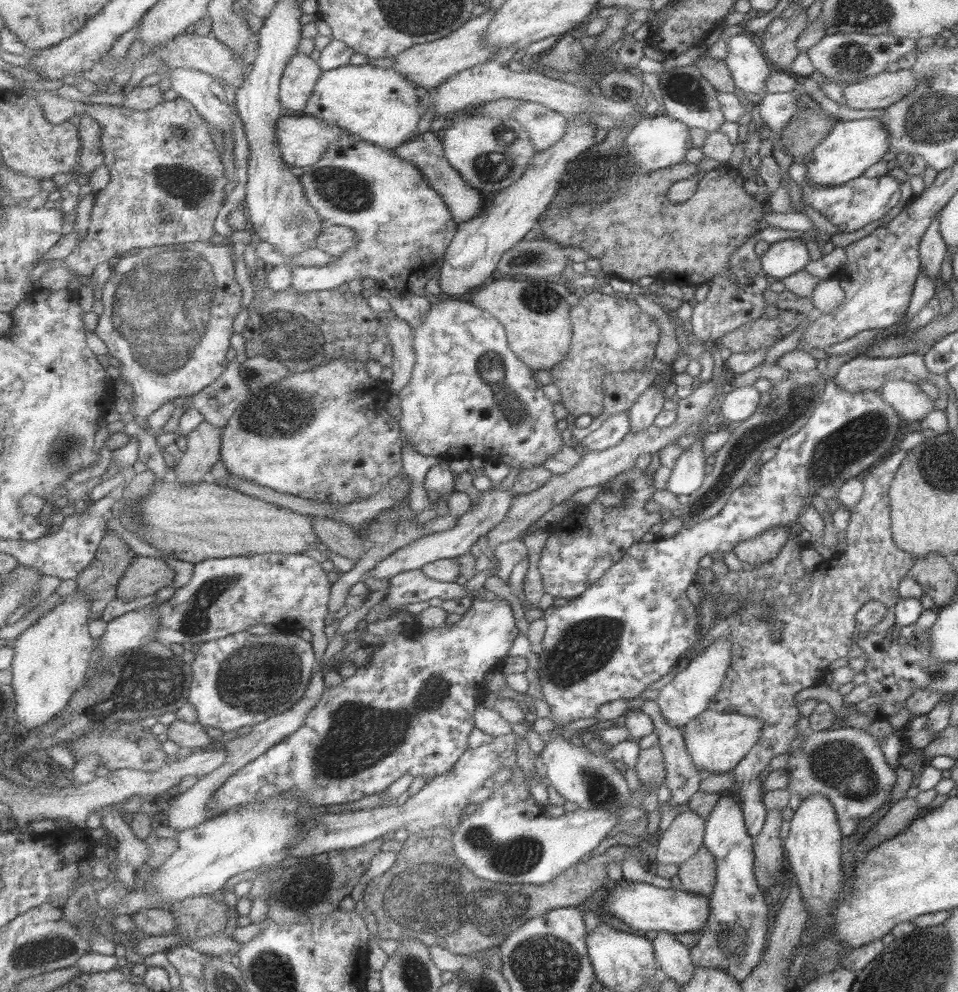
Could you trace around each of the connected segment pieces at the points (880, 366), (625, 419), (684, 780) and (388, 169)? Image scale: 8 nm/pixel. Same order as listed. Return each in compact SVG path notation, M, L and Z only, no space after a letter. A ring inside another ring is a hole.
M912 353L903 357L867 358L859 354L836 370L835 382L840 390L876 390L887 377L897 377L918 385L919 380L929 381L929 372L924 367L922 356Z
M445 298L439 300L437 304L432 304L425 318L423 319L421 326L414 329L415 341L414 350L416 353L416 366L413 369L413 377L409 384L405 386L403 391L397 394L400 401L400 408L402 414L398 418L399 426L401 426L401 436L404 440L411 443L418 453L424 456L432 456L436 458L458 458L463 454L470 453L471 456L478 456L484 460L490 459L493 461L504 461L508 466L520 468L520 470L529 470L535 467L540 467L545 463L545 459L551 458L551 456L559 453L563 445L571 443L572 445L578 445L587 448L587 450L599 451L604 448L615 446L621 439L629 432L629 415L628 410L621 411L619 413L612 414L611 417L601 423L599 428L589 432L587 439L576 441L574 439L568 439L564 436L563 432L557 428L557 418L555 417L554 402L549 400L549 396L545 394L544 386L535 380L535 370L529 367L519 356L513 353L508 342L508 332L505 325L496 317L493 313L479 308L475 303L471 301L457 300L457 298Z
M653 700L644 701L639 710L651 718L653 733L659 739L658 746L666 771L663 784L669 791L666 803L669 806L687 804L689 797L698 790L701 773L694 768L687 753L682 740L682 730L663 721L659 708Z
M353 133L347 139L331 143L325 156L313 168L306 168L300 179L310 204L316 206L322 218L331 224L353 228L358 235L358 246L327 267L295 267L291 270L293 288L301 293L332 290L363 277L384 283L383 287L399 299L412 295L425 297L427 282L442 269L460 225L445 203L444 196L429 184L428 177L416 164Z

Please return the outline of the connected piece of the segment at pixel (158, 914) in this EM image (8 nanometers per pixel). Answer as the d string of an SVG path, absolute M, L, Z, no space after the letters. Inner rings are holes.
M145 908L131 915L135 926L151 936L171 934L177 926L177 917L169 908Z

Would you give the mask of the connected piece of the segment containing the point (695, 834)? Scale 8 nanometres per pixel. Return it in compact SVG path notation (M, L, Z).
M683 811L675 816L667 830L658 833L654 864L680 865L693 856L702 845L704 819L693 811Z

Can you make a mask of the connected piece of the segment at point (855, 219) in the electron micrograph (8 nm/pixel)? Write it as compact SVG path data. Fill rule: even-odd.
M791 163L787 173L790 180L801 189L801 200L804 205L811 206L816 212L827 218L830 224L839 229L839 232L854 232L871 222L881 220L888 210L898 204L901 194L900 183L888 175L873 178L861 175L848 180L845 184L819 186L819 184L807 184L805 182L805 166L802 163Z

